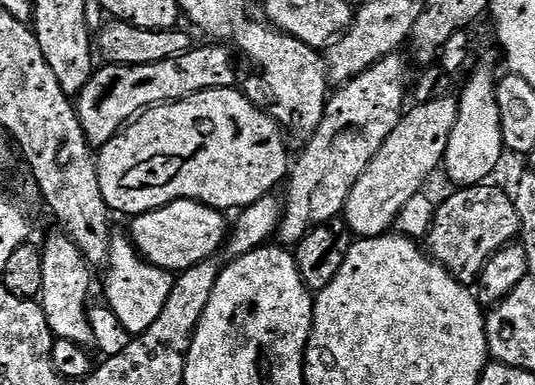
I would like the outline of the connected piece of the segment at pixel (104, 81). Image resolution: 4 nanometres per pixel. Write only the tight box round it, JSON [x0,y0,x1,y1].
[75,45,239,149]

